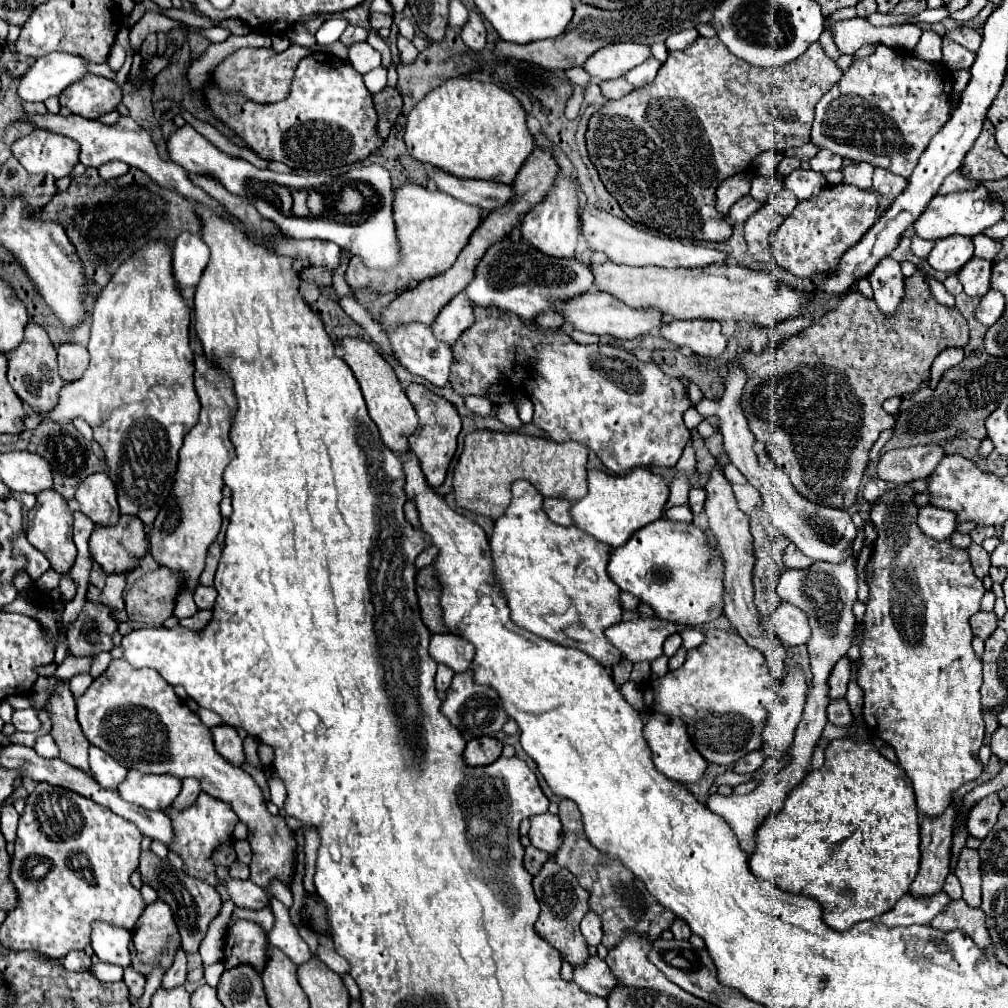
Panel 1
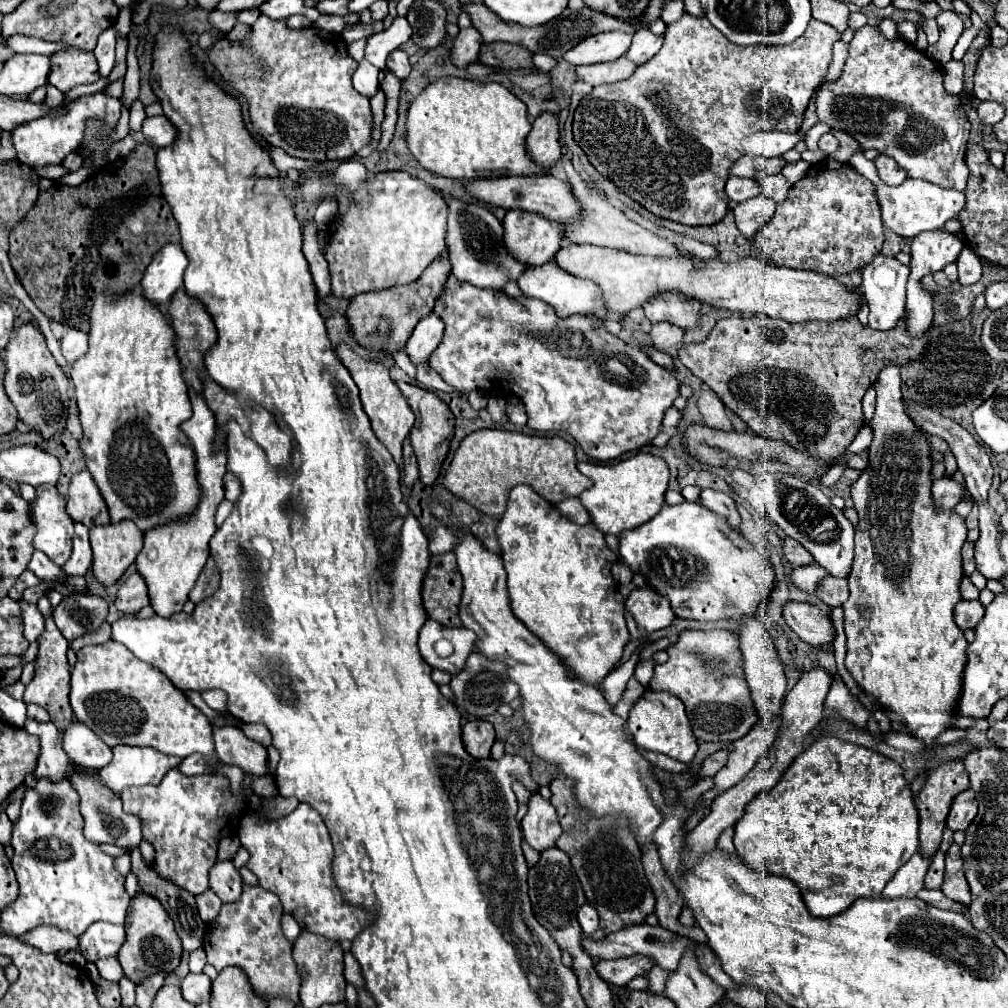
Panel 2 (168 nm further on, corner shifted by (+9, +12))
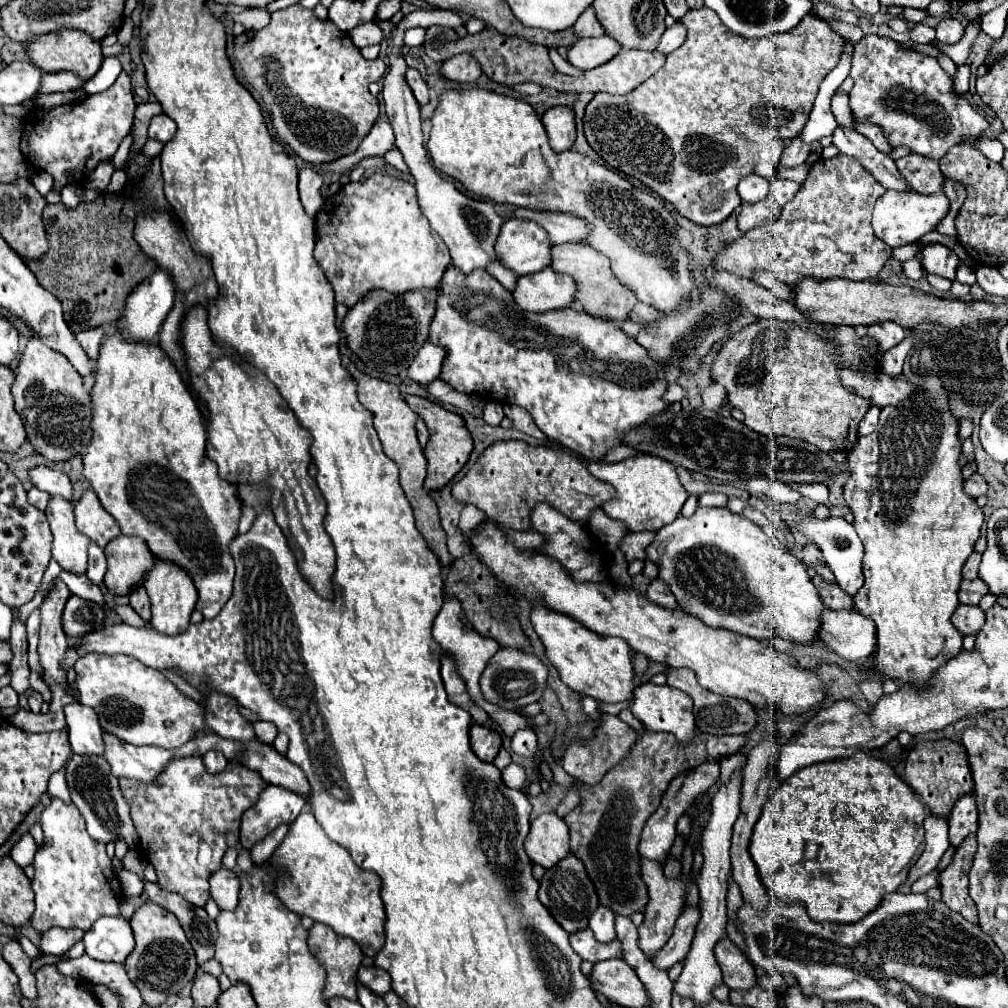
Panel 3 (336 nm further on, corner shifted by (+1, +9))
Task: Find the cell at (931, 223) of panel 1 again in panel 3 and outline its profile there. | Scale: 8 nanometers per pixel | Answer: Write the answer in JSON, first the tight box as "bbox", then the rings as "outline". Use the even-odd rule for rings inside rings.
{"bbox":[873,189,949,247],"outline":[[[887,189],[875,203],[873,229],[877,231],[877,237],[881,237],[891,247],[909,245],[909,243],[921,239],[925,233],[935,231],[935,227],[941,223],[941,219],[947,213],[949,213],[949,199],[945,197],[945,193],[921,195],[921,193],[915,193],[915,191]]]}

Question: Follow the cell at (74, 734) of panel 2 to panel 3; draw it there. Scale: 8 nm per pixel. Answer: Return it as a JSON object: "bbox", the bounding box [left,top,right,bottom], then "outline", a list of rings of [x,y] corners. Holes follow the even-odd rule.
{"bbox":[65,703,105,755],"outline":[[[71,703],[65,707],[65,717],[67,717],[67,733],[69,733],[69,743],[73,753],[103,755],[105,751],[103,729],[93,709],[81,703]]]}

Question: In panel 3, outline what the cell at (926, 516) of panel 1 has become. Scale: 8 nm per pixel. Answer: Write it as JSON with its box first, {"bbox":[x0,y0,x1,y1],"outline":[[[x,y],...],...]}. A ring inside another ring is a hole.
{"bbox":[965,473,987,497],"outline":[[[973,473],[967,481],[965,481],[965,493],[969,497],[979,497],[979,495],[985,495],[987,493],[987,481],[979,475],[979,473]]]}

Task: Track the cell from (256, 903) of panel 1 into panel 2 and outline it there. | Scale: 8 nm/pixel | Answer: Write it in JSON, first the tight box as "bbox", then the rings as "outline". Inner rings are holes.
{"bbox":[209,860,243,902],"outline":[[[231,860],[217,862],[213,866],[213,870],[209,870],[209,888],[223,902],[235,902],[241,896],[243,880],[241,880],[241,876]]]}

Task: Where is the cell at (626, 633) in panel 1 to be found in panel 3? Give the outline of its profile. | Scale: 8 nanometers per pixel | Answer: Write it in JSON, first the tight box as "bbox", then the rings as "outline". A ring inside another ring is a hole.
{"bbox":[645,579,677,611],"outline":[[[655,579],[655,581],[649,585],[645,597],[647,597],[651,603],[661,605],[663,609],[669,609],[669,611],[675,611],[675,609],[677,609],[677,601],[675,601],[673,593],[669,593],[669,587],[667,587],[661,579]]]}

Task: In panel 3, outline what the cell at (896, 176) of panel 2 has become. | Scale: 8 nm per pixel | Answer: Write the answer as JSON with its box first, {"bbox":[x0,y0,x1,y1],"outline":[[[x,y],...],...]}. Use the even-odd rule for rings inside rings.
{"bbox":[897,153,941,193],"outline":[[[915,153],[897,159],[897,169],[905,177],[907,185],[917,193],[937,193],[941,191],[941,171],[939,165],[927,161],[927,157],[915,157]]]}

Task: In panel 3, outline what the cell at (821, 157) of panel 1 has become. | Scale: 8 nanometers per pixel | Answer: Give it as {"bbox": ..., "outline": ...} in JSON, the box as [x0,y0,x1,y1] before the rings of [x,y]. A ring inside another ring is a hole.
{"bbox":[833,127,909,191],"outline":[[[837,127],[833,133],[833,145],[849,155],[855,157],[869,173],[873,173],[873,177],[885,187],[885,189],[897,189],[897,191],[909,191],[909,187],[905,185],[905,179],[897,173],[895,161],[881,153],[867,137],[863,137],[857,131],[849,131],[849,129],[841,129]]]}

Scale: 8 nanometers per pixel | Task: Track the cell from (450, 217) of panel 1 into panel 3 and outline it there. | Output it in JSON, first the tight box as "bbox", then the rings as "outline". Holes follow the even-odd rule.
{"bbox":[315,173,451,307],"outline":[[[375,173],[367,181],[343,185],[341,191],[331,199],[331,215],[329,201],[325,201],[325,211],[321,209],[315,221],[315,259],[335,291],[335,301],[345,303],[347,307],[353,307],[361,297],[375,289],[405,293],[411,289],[439,287],[445,269],[451,265],[447,245],[441,241],[441,235],[433,233],[429,221],[425,221],[425,215],[419,209],[415,185],[401,177]]]}

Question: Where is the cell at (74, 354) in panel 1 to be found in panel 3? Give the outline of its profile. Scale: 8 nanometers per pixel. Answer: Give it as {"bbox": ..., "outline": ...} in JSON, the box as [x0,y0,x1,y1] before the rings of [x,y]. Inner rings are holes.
{"bbox":[75,327,103,361],"outline":[[[97,327],[97,329],[89,329],[89,331],[81,331],[75,335],[75,339],[79,341],[79,345],[83,347],[83,351],[87,353],[87,357],[91,361],[97,359],[99,355],[99,347],[101,347],[101,341],[103,341],[103,329]]]}

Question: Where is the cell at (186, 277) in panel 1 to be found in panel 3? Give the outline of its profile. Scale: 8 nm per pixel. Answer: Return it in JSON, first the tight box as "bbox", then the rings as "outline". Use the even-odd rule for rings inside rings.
{"bbox":[119,269,173,341],"outline":[[[165,269],[153,273],[149,281],[137,285],[119,321],[125,337],[133,341],[151,341],[159,333],[165,317],[169,315],[173,299],[173,277]]]}

